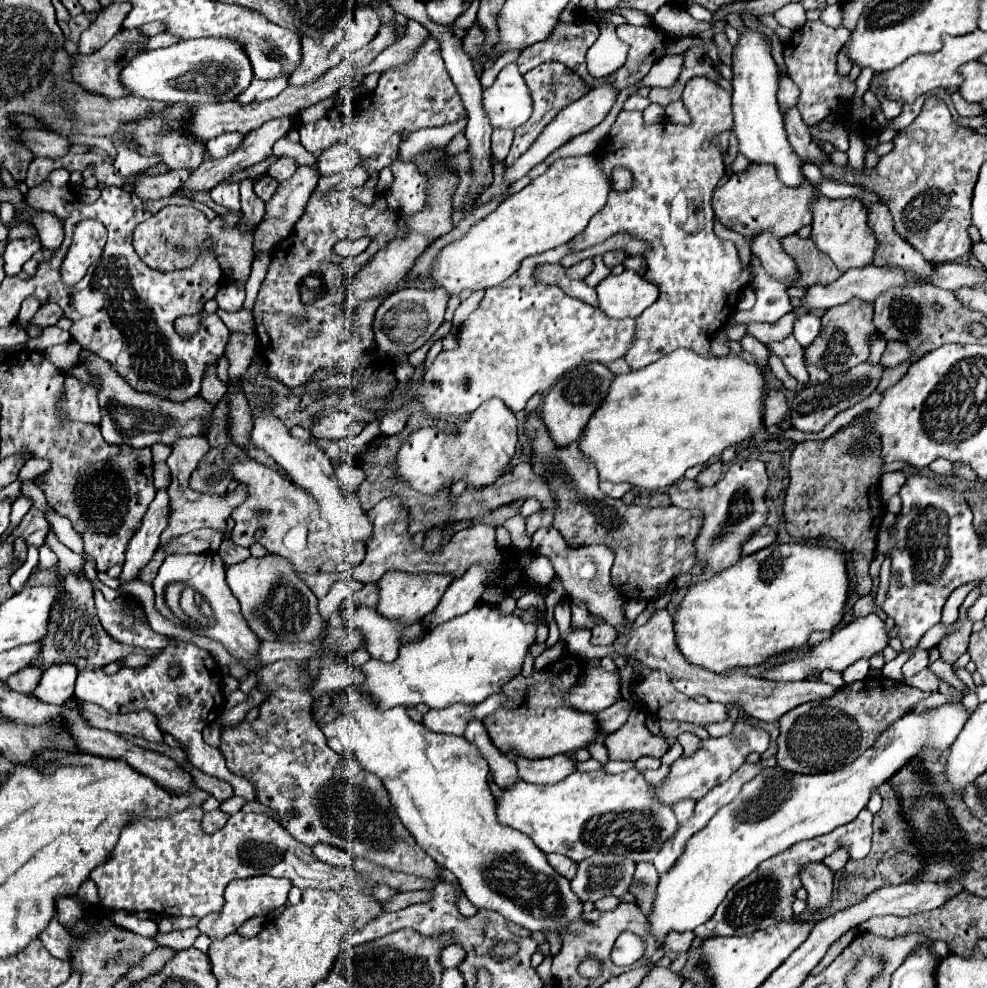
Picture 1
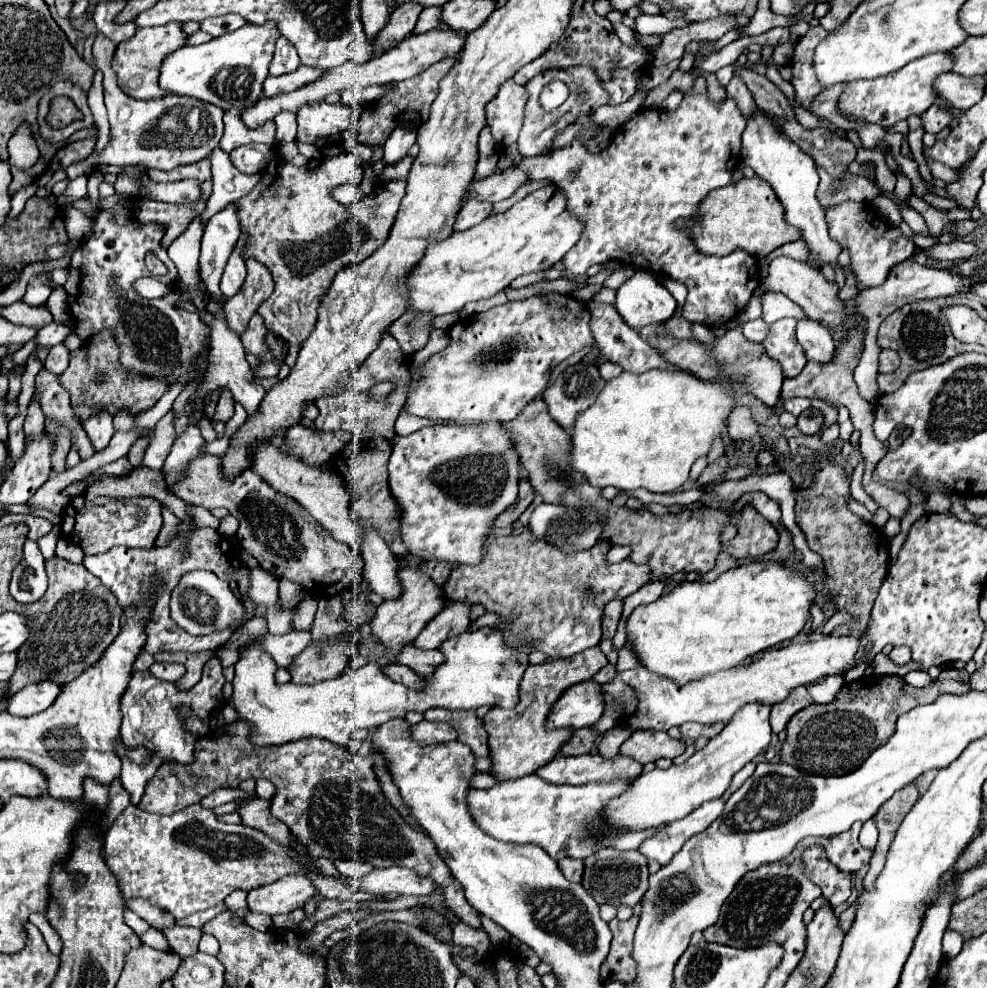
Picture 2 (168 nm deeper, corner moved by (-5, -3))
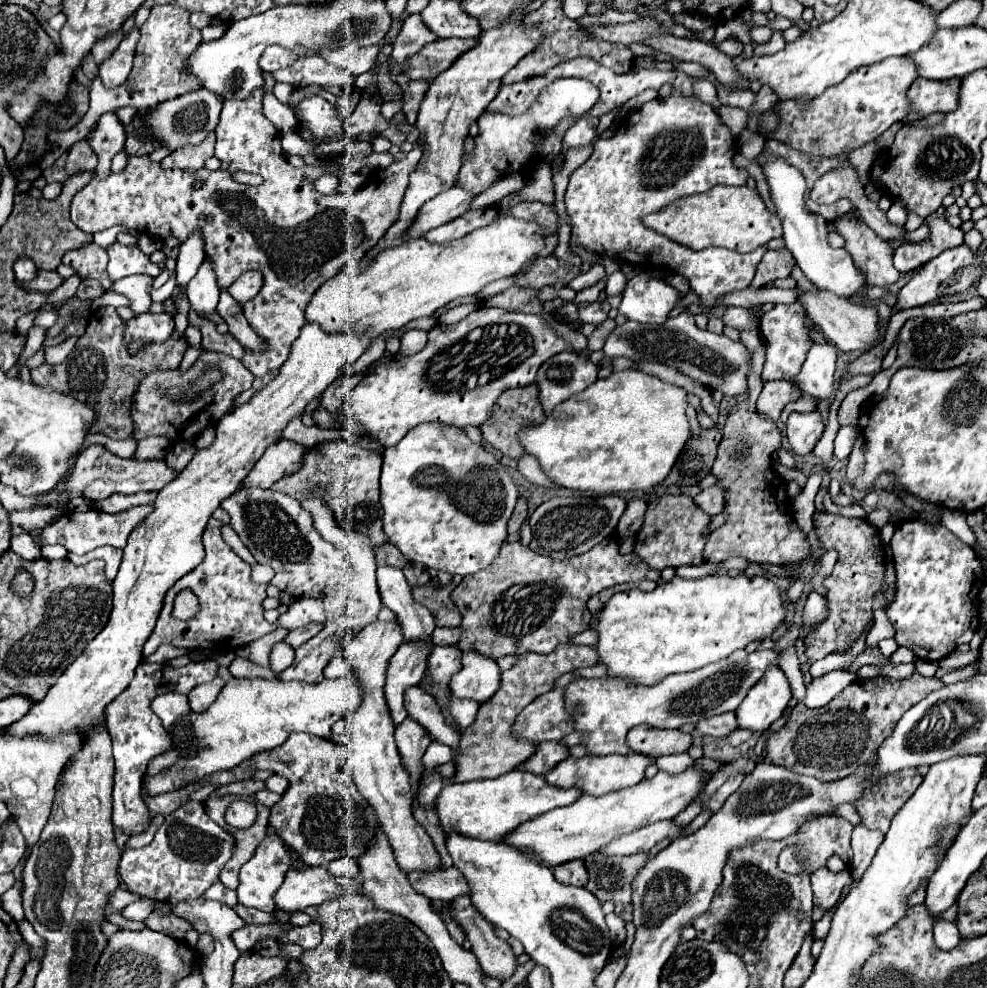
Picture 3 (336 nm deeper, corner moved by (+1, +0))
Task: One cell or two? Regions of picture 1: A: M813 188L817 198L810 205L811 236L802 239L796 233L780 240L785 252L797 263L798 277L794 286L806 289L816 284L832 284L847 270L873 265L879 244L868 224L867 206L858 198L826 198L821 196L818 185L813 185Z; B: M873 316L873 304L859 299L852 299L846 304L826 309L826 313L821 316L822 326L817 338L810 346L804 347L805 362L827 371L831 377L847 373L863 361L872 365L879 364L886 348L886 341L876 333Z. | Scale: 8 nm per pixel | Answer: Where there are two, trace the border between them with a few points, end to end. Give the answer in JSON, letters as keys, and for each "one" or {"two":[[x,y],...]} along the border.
{"A":{"two":[[810,236],[817,247],[841,273]]},"B":{"two":[[875,333],[873,332],[867,340],[869,354],[866,357],[866,361]]}}

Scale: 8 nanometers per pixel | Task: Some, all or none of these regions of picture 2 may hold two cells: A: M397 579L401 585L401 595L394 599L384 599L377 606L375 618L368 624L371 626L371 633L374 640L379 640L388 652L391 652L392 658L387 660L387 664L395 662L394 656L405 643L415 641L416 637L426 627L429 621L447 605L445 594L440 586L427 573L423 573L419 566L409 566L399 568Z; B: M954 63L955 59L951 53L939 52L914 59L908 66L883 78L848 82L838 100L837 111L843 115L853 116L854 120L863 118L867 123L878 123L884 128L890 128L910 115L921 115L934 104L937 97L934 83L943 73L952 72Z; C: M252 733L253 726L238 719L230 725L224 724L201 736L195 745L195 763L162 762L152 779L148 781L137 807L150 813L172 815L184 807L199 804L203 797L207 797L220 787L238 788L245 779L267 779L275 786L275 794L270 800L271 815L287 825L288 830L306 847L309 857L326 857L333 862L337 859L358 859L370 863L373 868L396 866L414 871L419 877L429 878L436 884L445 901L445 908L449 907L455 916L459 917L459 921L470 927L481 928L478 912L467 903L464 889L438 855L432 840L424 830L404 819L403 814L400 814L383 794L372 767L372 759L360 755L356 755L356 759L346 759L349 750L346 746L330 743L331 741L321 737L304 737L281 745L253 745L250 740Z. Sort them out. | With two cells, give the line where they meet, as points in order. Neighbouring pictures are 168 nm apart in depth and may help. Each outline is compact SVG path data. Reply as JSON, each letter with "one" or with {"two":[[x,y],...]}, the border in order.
{"A":"one","B":"one","C":"one"}

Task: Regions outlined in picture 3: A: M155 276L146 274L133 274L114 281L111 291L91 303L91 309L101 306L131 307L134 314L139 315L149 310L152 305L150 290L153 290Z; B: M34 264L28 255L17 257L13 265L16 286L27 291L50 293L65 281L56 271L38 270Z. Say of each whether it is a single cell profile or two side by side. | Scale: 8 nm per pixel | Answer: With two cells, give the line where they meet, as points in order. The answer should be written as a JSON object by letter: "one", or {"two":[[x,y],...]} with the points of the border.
{"A":{"two":[[111,291],[115,290],[122,293],[129,300],[131,306]]},"B":{"two":[[37,269],[33,278],[28,282],[15,279]]}}

